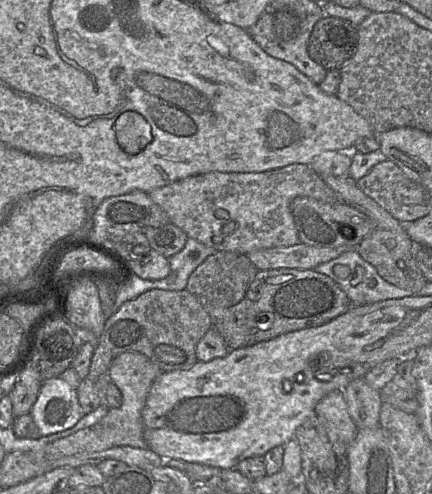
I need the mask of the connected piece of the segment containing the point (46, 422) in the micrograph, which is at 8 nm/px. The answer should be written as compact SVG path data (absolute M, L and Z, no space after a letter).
M60 377L43 382L30 414L41 437L70 429L84 416L77 389Z

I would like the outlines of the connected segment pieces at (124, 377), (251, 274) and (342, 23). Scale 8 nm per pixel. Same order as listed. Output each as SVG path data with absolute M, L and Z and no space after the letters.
M128 351L116 356L109 366L107 375L122 394L121 406L110 409L95 425L47 444L43 448L43 452L48 457L64 457L83 452L100 452L117 446L148 448L144 438L142 410L145 407L154 380L161 373L163 372L147 356L141 353Z
M217 252L206 258L189 276L186 289L207 309L224 309L238 304L259 270L246 255Z
M340 17L321 18L308 40L309 57L329 70L340 70L356 53L358 31L350 21Z

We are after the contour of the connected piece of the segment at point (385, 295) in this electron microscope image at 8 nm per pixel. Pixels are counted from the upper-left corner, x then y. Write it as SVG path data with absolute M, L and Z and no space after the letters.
M357 249L342 253L335 264L348 266L348 278L340 278L331 274L331 278L347 295L351 306L362 306L385 300L402 299L413 296L410 290L401 289L385 281L376 268L366 262Z

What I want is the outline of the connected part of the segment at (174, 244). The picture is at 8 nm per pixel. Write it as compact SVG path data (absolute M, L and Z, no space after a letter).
M171 223L138 232L144 233L151 249L167 259L180 252L188 240L187 234Z

